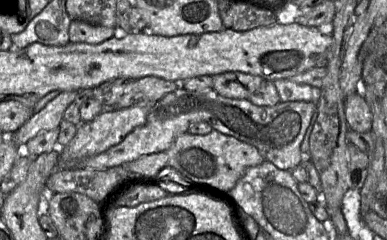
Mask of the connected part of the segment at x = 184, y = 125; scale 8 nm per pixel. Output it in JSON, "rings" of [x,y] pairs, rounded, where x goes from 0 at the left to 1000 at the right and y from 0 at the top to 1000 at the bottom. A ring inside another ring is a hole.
{"rings":[[[465,358],[388,450],[372,521],[339,546],[307,600],[212,671],[202,696],[271,708],[349,671],[372,646],[426,629],[457,571],[486,550],[496,517],[535,508],[553,542],[661,613],[682,667],[716,700],[755,713],[780,671],[775,608],[814,467],[819,429],[804,421],[664,442],[641,413],[579,404],[550,371],[486,379]]]}

